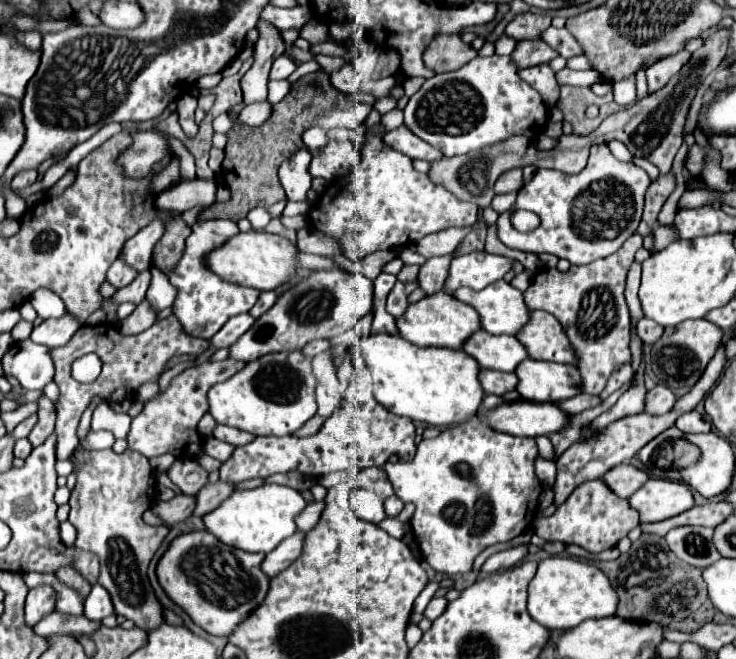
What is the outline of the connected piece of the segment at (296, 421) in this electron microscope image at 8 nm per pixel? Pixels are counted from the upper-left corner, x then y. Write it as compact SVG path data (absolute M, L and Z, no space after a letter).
M300 350L272 352L248 362L222 384L214 384L208 390L208 412L218 424L242 428L254 436L288 436L316 414L316 384L310 356Z

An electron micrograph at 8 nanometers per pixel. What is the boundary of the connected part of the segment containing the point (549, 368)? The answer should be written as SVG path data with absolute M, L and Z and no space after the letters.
M528 358L518 366L518 392L522 398L532 402L552 402L578 396L582 390L582 376L576 366L554 364L554 362L536 362Z

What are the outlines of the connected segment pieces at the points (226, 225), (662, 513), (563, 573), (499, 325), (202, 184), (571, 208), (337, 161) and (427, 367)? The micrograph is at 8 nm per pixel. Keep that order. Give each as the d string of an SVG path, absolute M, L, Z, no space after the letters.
M202 220L202 222L196 222L192 226L192 234L186 240L186 248L184 248L182 258L178 260L176 266L166 270L166 276L168 276L170 284L178 290L178 296L172 304L172 314L180 320L184 332L190 334L190 336L210 340L224 326L224 322L228 318L232 318L236 314L242 314L242 312L248 312L260 296L260 292L254 290L254 288L246 288L246 286L238 286L238 284L222 280L218 274L214 274L206 266L206 256L212 250L224 246L236 234L240 234L238 224L234 224L230 220Z
M650 478L634 496L630 504L638 508L640 522L658 522L682 514L694 506L694 496L690 488L682 482L672 482L664 478Z
M550 556L538 564L538 572L528 586L528 614L550 630L570 630L588 618L614 616L618 610L618 594L610 580L592 564Z
M498 280L480 292L458 290L454 296L476 308L482 328L490 334L516 336L530 322L530 308L524 302L524 294L506 280Z
M190 180L178 182L174 188L156 196L156 208L170 208L176 212L186 212L198 206L212 206L216 202L216 182L214 180Z
M592 144L588 164L578 174L568 176L558 170L536 170L534 178L518 190L514 208L536 212L540 226L528 234L514 230L510 224L512 210L508 210L498 216L498 240L514 250L554 254L570 260L570 264L588 264L606 258L636 232L648 184L650 178L640 166L616 160L606 144Z
M330 140L324 148L312 150L312 162L310 162L310 176L320 176L328 181L346 176L350 169L358 166L360 154L354 148L352 142L336 142Z
M370 334L360 342L360 350L374 378L374 398L398 416L430 426L452 426L474 416L484 400L480 364L462 350L420 348L390 334Z

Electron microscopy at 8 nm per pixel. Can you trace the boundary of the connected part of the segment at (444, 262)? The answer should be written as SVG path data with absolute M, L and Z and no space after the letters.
M440 256L440 258L430 258L418 272L418 288L426 292L426 296L432 296L442 290L444 280L446 280L446 270L450 266L452 256Z

